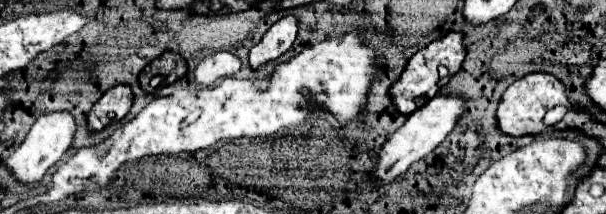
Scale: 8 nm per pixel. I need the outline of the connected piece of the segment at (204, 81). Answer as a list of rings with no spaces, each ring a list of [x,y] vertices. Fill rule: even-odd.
[[[215,52],[199,62],[199,66],[193,72],[193,82],[201,88],[209,88],[219,78],[227,78],[227,76],[237,74],[239,68],[241,68],[241,62],[235,54]]]

